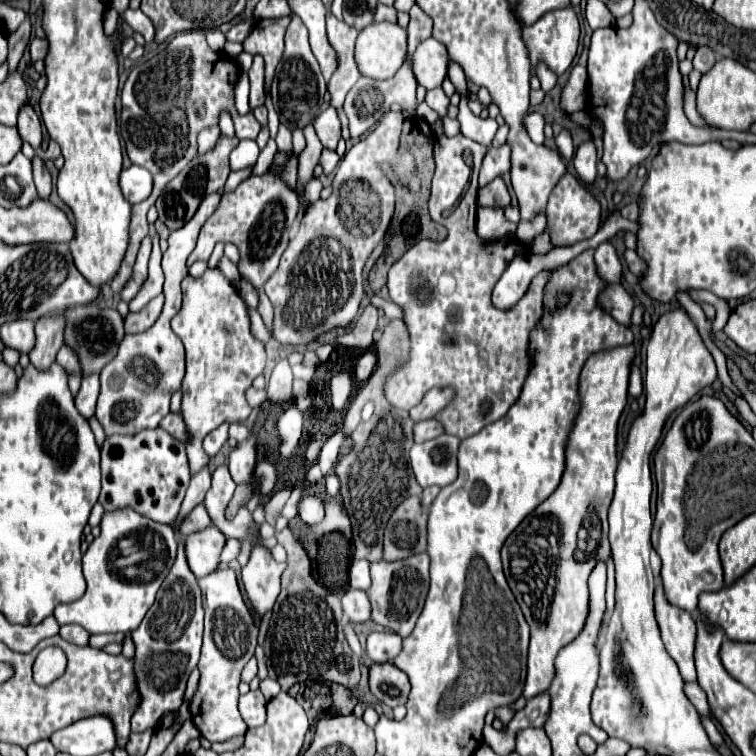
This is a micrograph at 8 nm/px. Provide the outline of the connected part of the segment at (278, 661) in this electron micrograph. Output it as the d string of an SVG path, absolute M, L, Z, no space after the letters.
M283 529L283 533L277 535L277 541L287 551L287 569L281 579L281 593L277 597L277 607L265 641L269 677L279 681L283 691L307 679L333 681L351 689L361 679L361 667L343 635L341 623L335 617L335 613L343 613L341 599L313 579L307 551L291 529Z

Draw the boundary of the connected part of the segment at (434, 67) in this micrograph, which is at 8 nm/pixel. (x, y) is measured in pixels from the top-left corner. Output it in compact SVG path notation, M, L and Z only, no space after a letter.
M431 37L417 47L415 55L411 57L411 63L419 85L423 85L425 89L435 89L441 87L443 79L447 77L449 53L441 41Z

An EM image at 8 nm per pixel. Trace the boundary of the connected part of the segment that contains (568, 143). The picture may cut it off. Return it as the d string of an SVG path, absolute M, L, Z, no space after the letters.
M564 128L560 134L555 137L555 144L563 159L570 160L574 154L574 145L571 133L568 129Z

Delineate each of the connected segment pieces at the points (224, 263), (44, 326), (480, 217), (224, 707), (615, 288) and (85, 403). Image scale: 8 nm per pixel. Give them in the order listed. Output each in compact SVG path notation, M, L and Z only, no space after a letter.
M223 257L221 261L219 261L219 269L225 273L225 277L229 277L229 281L233 281L235 285L239 285L239 269L237 269L237 265L235 263L231 263L227 257Z
M47 315L45 319L39 319L35 323L35 335L37 335L37 345L29 353L29 361L39 371L47 371L53 365L55 355L63 345L61 323L57 323L57 319L53 319L51 315Z
M479 209L477 211L477 235L485 239L515 237L517 223L505 221L503 209Z
M217 569L209 573L207 577L199 579L199 587L203 591L205 607L205 635L199 659L201 679L189 709L193 715L193 723L201 731L201 735L215 743L233 739L237 735L245 735L247 731L247 725L237 709L237 699L241 671L245 663L253 657L257 647L259 625L243 599L239 579L233 569Z
M609 285L601 293L601 305L605 307L605 311L609 311L609 315L613 315L613 319L617 319L617 323L625 327L631 325L631 313L633 313L635 301L621 285Z
M89 375L89 379L83 379L79 393L75 395L75 407L85 417L95 417L95 405L99 395L99 375Z

